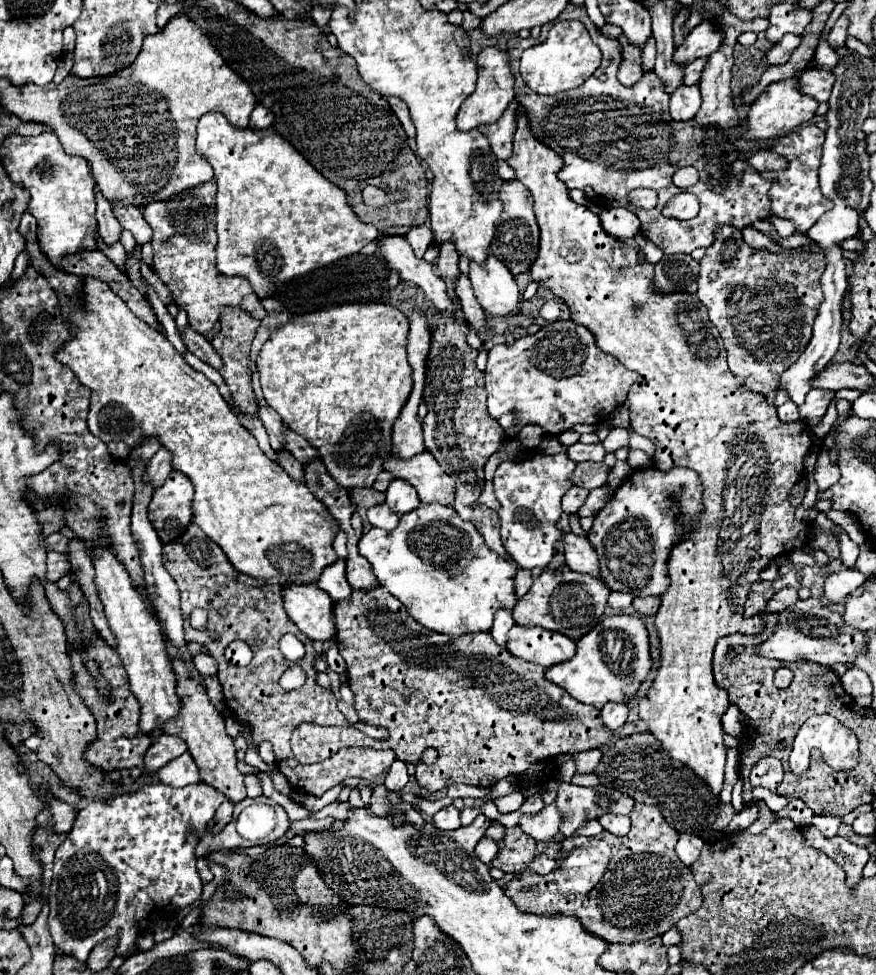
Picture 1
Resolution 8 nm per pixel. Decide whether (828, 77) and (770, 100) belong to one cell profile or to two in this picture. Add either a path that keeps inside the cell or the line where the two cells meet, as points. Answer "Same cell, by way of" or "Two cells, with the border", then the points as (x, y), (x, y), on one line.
Two cells, with the border (797, 77), (797, 85), (799, 91), (803, 92), (804, 94), (807, 94), (807, 97), (815, 98), (819, 103)

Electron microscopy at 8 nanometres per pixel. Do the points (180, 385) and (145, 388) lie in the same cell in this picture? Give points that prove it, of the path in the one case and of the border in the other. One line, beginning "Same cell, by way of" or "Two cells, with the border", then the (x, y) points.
Same cell, by way of (163, 383)

